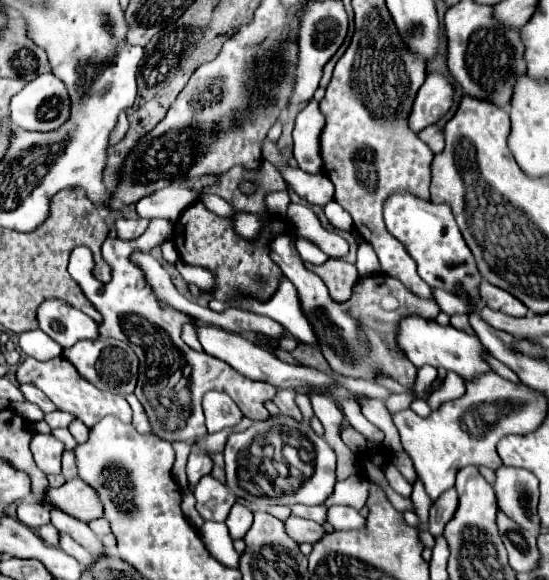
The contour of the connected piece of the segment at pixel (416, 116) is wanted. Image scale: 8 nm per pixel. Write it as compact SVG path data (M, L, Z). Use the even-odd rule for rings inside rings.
M427 74L411 110L411 130L421 132L425 126L441 120L453 104L453 92L453 84L443 74Z

